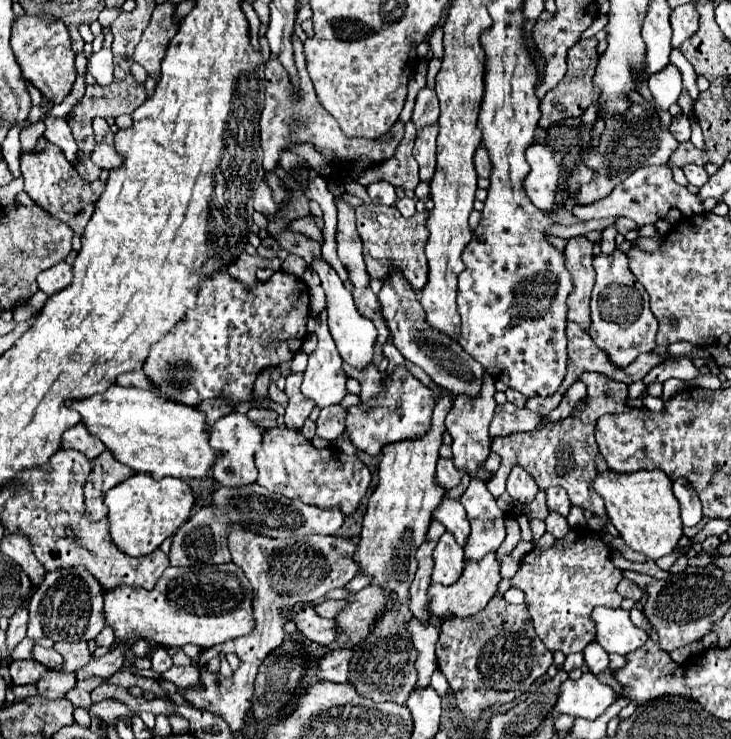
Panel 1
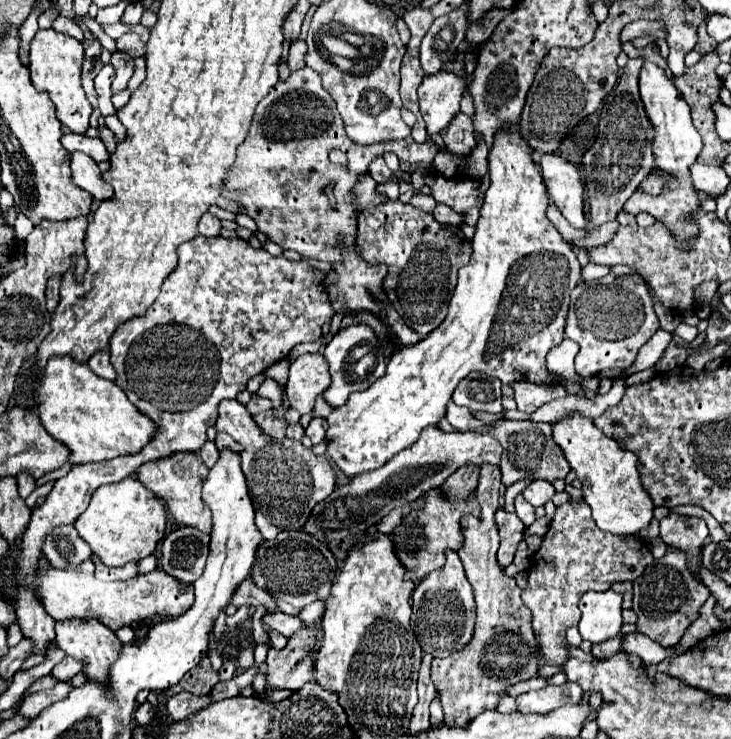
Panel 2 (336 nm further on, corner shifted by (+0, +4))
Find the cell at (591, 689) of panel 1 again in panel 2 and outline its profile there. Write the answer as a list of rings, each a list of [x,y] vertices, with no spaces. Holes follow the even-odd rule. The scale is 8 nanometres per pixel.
[[[564,683],[564,685],[548,685],[538,691],[528,691],[524,695],[516,697],[516,711],[518,713],[538,713],[546,715],[562,705],[578,705],[582,697],[582,689],[578,689],[576,683]]]

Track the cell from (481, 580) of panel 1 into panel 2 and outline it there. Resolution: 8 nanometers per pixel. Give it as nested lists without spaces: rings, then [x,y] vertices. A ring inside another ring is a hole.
[[[498,509],[496,511],[496,525],[500,529],[500,549],[498,549],[498,563],[504,567],[508,567],[514,559],[514,553],[518,549],[518,543],[524,537],[524,525],[518,519],[516,513],[508,513],[506,509]]]

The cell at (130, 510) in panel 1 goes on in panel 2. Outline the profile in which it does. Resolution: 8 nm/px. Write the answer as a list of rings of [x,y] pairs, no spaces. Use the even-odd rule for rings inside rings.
[[[126,477],[120,483],[98,487],[88,509],[74,521],[74,527],[106,567],[120,567],[154,553],[158,541],[164,537],[166,509],[136,477]]]

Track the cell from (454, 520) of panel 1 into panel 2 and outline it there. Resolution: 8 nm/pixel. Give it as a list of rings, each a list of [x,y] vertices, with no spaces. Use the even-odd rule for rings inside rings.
[[[446,551],[446,565],[432,571],[412,591],[410,627],[414,629],[416,639],[424,653],[444,659],[456,651],[462,651],[470,643],[474,633],[474,619],[476,619],[476,605],[470,583],[464,575],[462,561],[458,553]]]

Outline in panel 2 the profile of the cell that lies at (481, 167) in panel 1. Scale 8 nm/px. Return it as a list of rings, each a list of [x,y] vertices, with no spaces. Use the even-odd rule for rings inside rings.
[[[456,113],[450,125],[446,125],[446,129],[442,129],[440,135],[446,143],[446,149],[456,155],[468,155],[476,147],[472,133],[472,119],[464,113]]]

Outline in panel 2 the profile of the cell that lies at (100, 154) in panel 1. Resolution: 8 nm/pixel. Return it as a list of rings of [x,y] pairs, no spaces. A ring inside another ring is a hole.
[[[66,133],[60,143],[64,145],[64,149],[68,151],[80,151],[80,153],[86,153],[88,157],[92,157],[96,163],[100,161],[108,161],[108,151],[106,151],[106,145],[102,143],[102,139],[92,139],[92,137],[86,137],[86,135],[74,135],[74,133]]]

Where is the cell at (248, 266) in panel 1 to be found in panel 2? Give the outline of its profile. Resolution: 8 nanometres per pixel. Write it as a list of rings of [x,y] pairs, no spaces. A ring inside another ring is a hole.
[[[204,213],[202,219],[200,219],[200,225],[198,225],[198,231],[200,235],[206,235],[206,237],[216,237],[220,233],[222,225],[220,225],[220,219],[214,217],[212,213]]]

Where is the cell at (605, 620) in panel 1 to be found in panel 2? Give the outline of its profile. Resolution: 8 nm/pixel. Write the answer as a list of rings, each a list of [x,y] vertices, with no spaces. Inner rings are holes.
[[[588,591],[580,599],[580,635],[584,641],[602,643],[620,635],[622,627],[622,595],[608,591]]]

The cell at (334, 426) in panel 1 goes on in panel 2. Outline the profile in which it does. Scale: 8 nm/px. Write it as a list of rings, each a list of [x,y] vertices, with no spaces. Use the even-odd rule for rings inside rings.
[[[312,419],[306,427],[306,435],[310,437],[312,445],[318,445],[326,437],[326,419]]]

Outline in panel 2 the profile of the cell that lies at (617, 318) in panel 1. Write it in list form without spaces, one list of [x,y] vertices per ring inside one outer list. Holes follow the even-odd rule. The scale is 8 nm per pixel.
[[[606,275],[596,281],[580,281],[572,291],[564,333],[580,345],[576,355],[576,373],[580,377],[596,375],[604,369],[626,369],[636,359],[640,347],[660,329],[654,313],[648,285],[640,275]]]

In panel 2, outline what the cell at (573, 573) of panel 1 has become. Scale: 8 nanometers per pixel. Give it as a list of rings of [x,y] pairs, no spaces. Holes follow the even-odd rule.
[[[568,501],[560,507],[556,507],[556,513],[550,521],[550,529],[544,535],[544,543],[534,555],[534,561],[528,569],[528,587],[522,591],[522,603],[532,611],[532,627],[538,633],[542,655],[548,665],[562,665],[566,663],[568,649],[566,649],[566,629],[572,625],[578,625],[578,601],[588,591],[606,591],[616,581],[634,581],[650,563],[654,561],[646,541],[642,541],[638,535],[612,535],[602,533],[592,519],[590,507],[586,501]]]

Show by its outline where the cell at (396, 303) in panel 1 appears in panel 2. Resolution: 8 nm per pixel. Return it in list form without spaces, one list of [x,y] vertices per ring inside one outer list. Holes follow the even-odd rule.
[[[470,373],[458,383],[452,399],[456,405],[468,407],[472,413],[502,413],[500,387],[502,383],[496,377],[486,377],[484,373]]]

